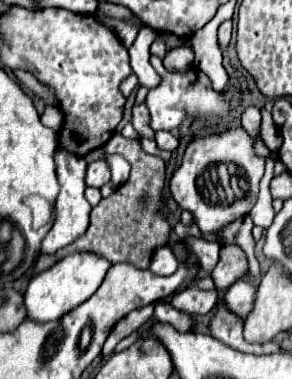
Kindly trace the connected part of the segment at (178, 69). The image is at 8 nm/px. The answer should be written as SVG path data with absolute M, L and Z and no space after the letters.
M176 47L176 49L170 49L166 53L166 57L162 59L166 71L172 71L172 73L186 73L190 67L194 67L194 63L188 63L188 59L192 61L194 55L188 47Z

